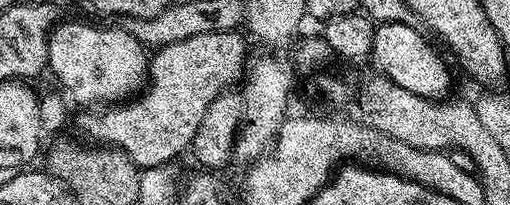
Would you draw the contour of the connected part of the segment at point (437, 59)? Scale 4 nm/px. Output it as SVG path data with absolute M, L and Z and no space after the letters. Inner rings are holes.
M386 21L378 24L373 30L373 52L371 61L378 65L380 72L399 87L403 87L417 95L441 99L446 96L449 89L449 69L445 61L429 46L429 41L417 29L412 29L412 24L403 21Z

